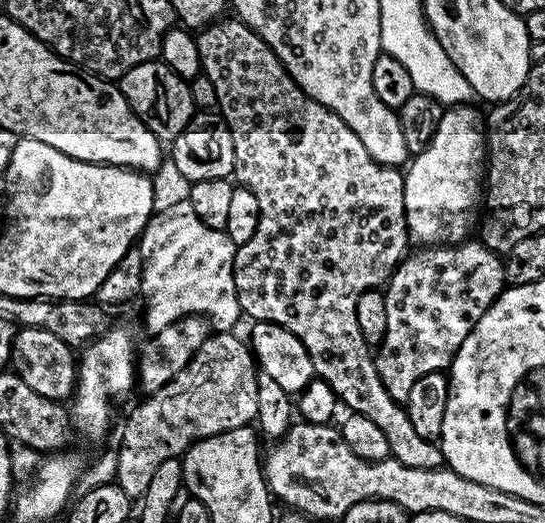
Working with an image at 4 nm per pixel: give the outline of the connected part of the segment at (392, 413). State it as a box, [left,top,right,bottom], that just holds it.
[195,20,444,470]

